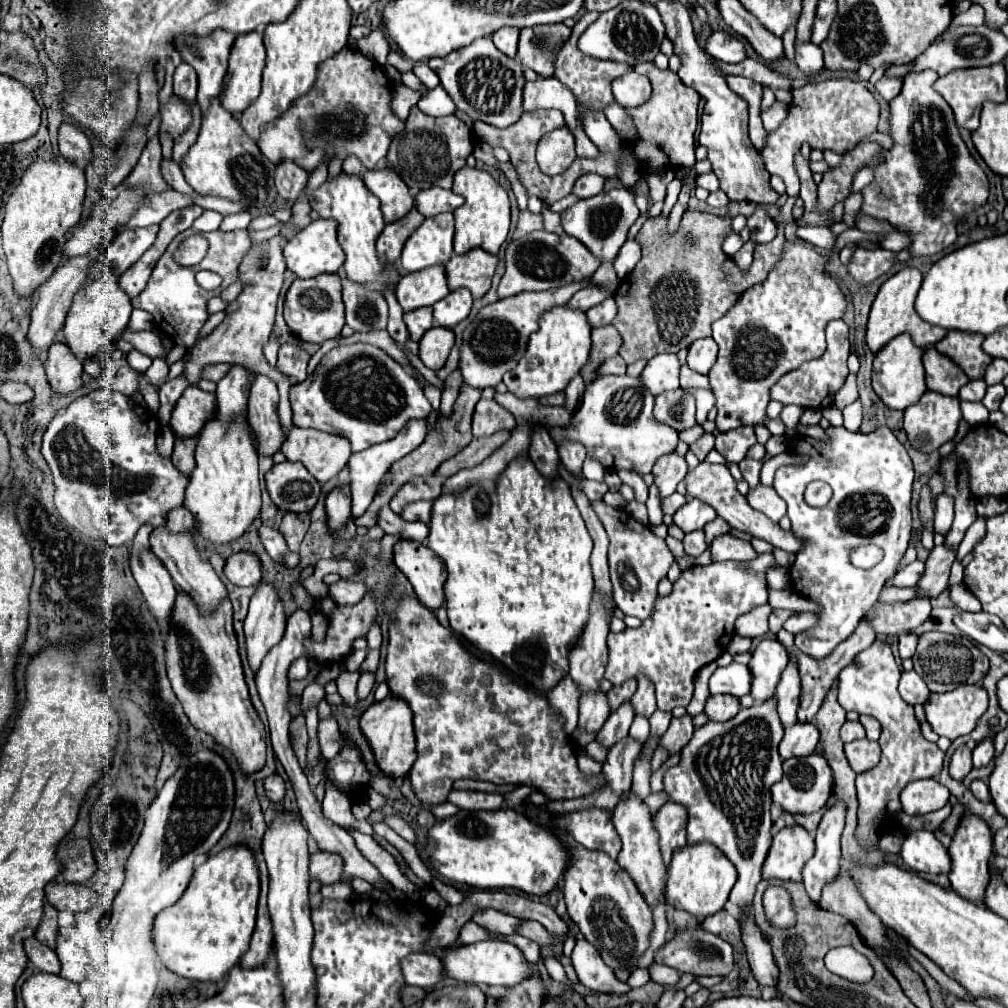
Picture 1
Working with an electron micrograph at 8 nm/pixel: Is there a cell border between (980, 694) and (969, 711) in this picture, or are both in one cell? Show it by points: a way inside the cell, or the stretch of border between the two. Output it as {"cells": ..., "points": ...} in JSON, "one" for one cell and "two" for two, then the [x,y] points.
{"cells":"one","points":[[970,712]]}

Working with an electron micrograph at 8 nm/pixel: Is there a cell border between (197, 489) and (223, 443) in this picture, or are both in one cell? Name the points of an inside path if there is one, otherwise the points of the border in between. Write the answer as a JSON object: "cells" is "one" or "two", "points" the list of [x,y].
{"cells":"one","points":[[221,479],[217,462]]}

